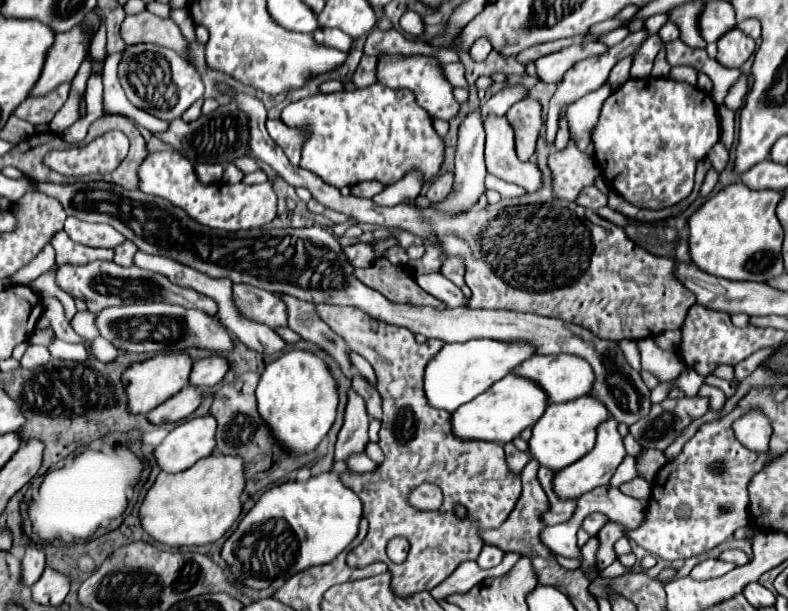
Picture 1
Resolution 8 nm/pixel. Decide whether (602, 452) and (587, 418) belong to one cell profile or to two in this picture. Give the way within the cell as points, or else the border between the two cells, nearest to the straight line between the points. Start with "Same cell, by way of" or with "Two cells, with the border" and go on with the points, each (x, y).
Two cells, with the border (556, 472), (578, 461), (581, 457), (587, 455), (589, 451), (593, 450), (596, 443), (597, 427), (610, 416)

